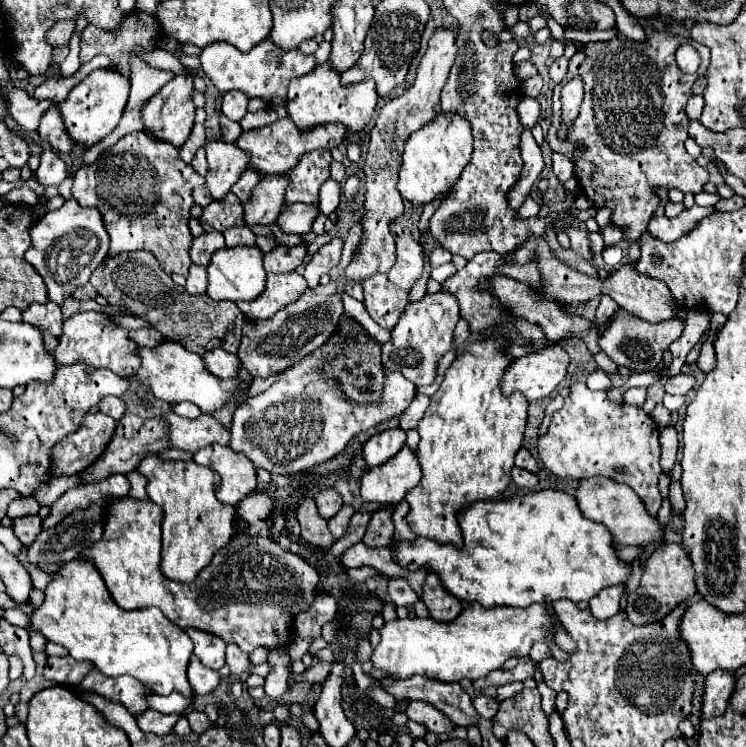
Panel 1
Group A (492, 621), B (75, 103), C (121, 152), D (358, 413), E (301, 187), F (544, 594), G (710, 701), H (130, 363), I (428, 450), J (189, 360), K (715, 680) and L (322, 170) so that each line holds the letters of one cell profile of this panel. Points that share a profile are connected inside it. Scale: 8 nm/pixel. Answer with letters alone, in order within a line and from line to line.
A
B
C
D
E L
F
G K
H
I
J

